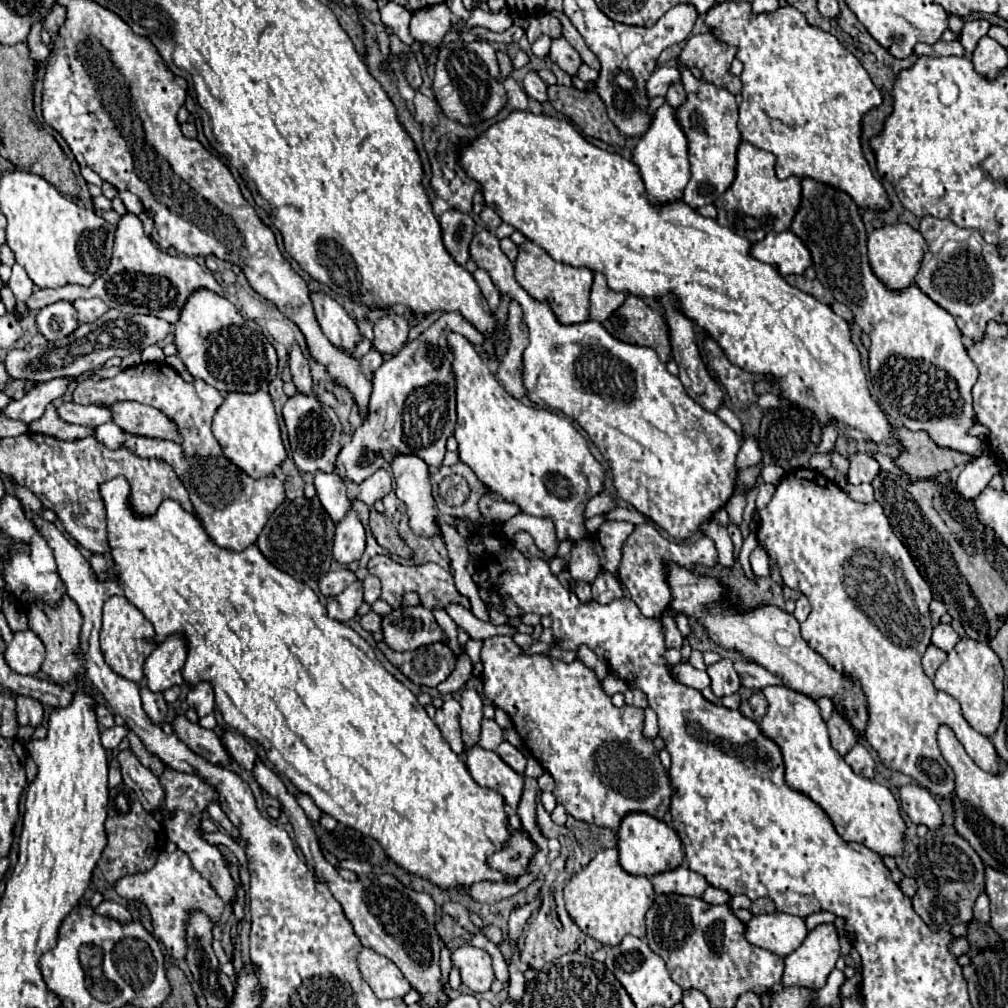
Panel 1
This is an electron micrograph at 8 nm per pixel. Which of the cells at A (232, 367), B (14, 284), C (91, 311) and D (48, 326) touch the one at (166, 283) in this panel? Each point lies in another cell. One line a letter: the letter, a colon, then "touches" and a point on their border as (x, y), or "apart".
A: touches (191, 294)
B: touches (27, 302)
C: touches (93, 297)
D: touches (55, 302)

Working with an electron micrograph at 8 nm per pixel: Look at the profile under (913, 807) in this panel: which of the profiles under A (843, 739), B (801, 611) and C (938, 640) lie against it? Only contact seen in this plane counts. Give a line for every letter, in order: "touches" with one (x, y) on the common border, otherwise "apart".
A: apart
B: apart
C: apart

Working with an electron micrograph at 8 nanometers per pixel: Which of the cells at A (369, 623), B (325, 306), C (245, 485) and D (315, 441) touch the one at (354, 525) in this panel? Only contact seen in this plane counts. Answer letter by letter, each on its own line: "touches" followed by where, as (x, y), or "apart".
A: apart
B: apart
C: apart
D: apart

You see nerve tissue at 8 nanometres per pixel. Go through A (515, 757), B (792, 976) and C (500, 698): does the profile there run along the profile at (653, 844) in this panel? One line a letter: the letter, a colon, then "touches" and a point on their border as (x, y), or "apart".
A: apart
B: apart
C: touches (643, 813)

